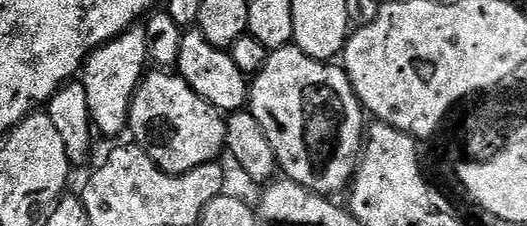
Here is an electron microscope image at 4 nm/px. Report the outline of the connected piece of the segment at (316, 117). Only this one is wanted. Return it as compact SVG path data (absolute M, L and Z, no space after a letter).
M294 44L272 50L265 60L265 68L261 68L261 72L250 79L249 109L257 124L265 128L265 136L269 136L269 144L273 144L278 169L282 173L284 170L287 173L284 175L290 181L324 196L336 196L342 190L344 193L355 181L365 149L365 111L342 65L319 62L305 56L305 52L301 52Z

